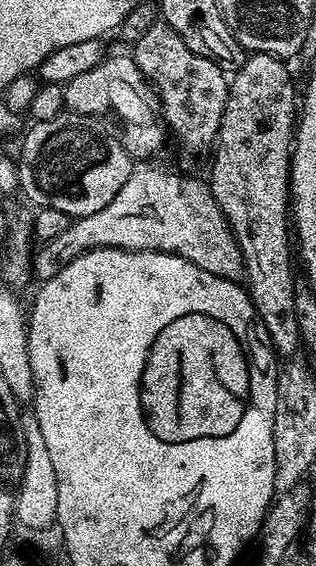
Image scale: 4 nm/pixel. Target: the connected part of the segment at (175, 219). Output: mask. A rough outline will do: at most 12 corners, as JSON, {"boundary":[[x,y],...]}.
{"boundary":[[140,165],[98,213],[35,248],[43,281],[95,247],[170,253],[233,281],[211,186]]}

